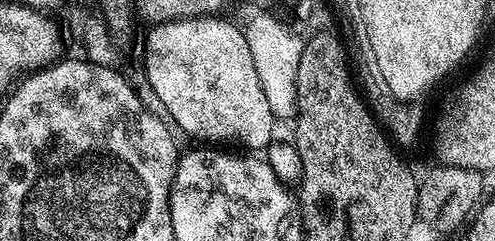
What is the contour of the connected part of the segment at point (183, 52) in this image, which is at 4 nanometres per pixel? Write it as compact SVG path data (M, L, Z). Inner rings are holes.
M189 17L165 20L155 24L156 27L149 33L144 45L146 77L157 99L168 111L167 116L172 121L174 119L184 132L208 141L210 143L207 144L210 145L239 143L242 146L239 148L258 153L269 147L275 138L276 116L272 113L268 99L262 92L256 65L252 61L252 49L248 49L245 30L239 24L237 27L226 19L218 18Z

